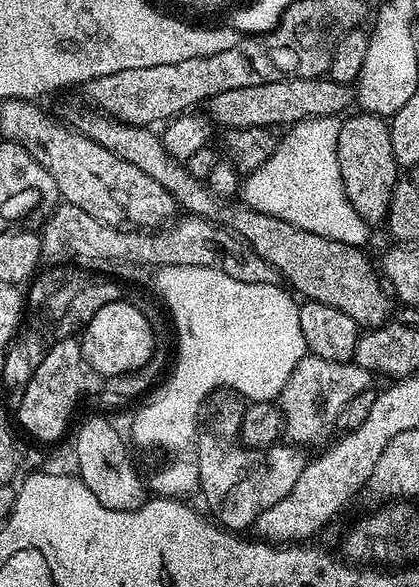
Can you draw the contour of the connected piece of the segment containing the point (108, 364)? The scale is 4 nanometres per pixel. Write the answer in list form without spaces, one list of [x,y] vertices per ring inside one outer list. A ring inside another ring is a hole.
[[[130,299],[108,303],[92,315],[80,333],[80,344],[86,364],[103,379],[134,373],[148,363],[153,355],[156,338],[148,319],[133,305]]]

